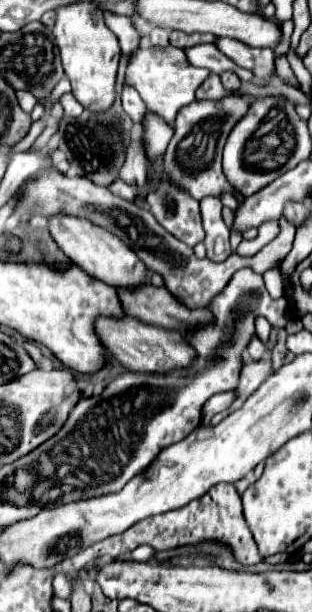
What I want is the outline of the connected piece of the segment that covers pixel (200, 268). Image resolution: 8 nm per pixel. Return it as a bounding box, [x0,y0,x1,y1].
[19,170,295,308]

